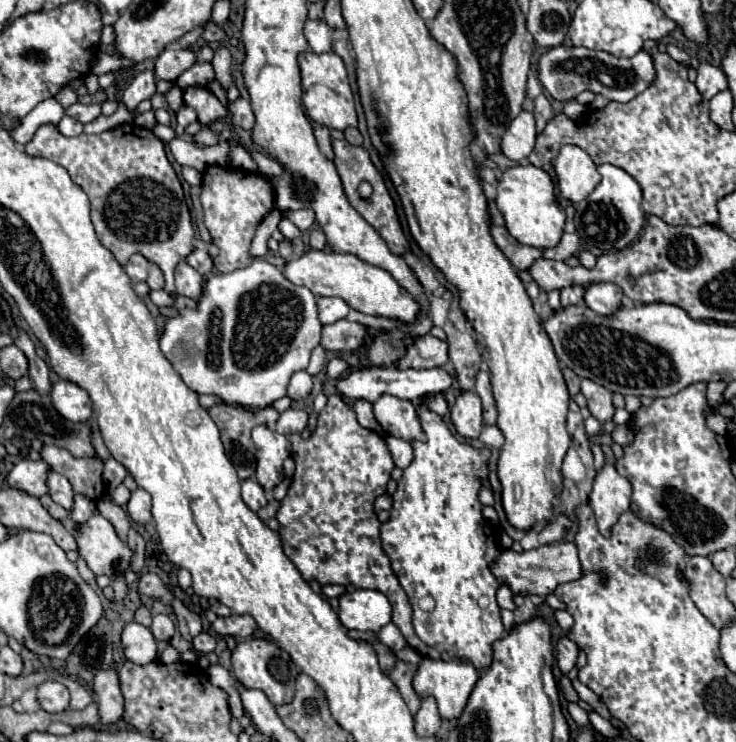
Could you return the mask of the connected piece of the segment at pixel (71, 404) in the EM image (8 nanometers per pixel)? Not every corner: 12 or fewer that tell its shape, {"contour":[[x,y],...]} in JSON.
{"contour":[[72,381],[52,387],[52,403],[68,421],[88,421],[88,393]]}

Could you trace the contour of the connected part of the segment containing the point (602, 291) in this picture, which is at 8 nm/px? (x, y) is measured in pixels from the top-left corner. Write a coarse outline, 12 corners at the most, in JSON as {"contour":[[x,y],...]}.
{"contour":[[590,283],[584,303],[598,315],[620,307],[616,283]]}

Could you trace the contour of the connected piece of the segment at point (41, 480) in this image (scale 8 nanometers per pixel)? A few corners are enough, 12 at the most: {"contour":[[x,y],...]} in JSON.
{"contour":[[20,459],[6,477],[34,497],[48,493],[48,465]]}

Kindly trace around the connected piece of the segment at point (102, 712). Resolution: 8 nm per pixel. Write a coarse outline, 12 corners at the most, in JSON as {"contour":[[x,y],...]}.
{"contour":[[114,669],[98,671],[94,693],[102,725],[116,723],[124,699]]}

